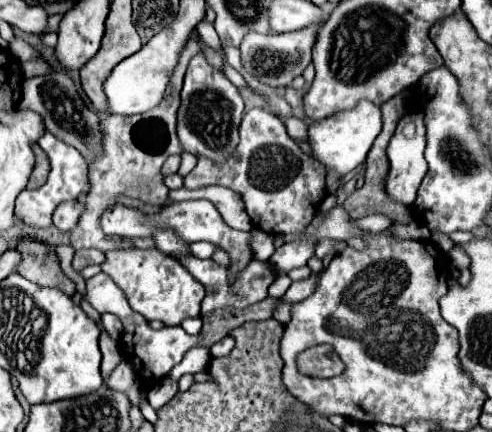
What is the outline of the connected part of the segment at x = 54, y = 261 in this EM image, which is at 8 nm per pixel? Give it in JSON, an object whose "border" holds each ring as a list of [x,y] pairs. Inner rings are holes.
{"border":[[[20,240],[18,248],[24,254],[18,272],[24,278],[32,280],[38,286],[54,286],[54,288],[60,288],[64,294],[74,296],[76,292],[74,282],[68,280],[60,270],[60,264],[52,246],[46,246],[36,240]]]}

